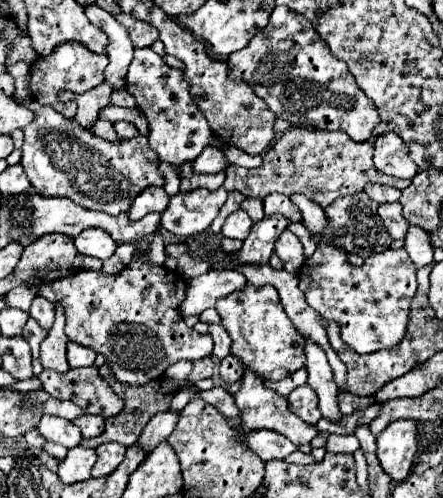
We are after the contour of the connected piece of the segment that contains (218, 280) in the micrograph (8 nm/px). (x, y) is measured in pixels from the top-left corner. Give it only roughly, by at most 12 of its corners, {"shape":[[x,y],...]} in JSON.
{"shape":[[236,269],[188,279],[182,317],[200,315],[244,285]]}

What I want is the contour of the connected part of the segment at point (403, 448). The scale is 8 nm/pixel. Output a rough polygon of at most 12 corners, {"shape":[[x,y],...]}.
{"shape":[[392,421],[378,437],[378,461],[404,481],[418,451],[416,421]]}

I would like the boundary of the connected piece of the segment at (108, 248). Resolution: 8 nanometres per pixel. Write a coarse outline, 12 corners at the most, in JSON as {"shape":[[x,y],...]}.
{"shape":[[102,229],[74,237],[82,255],[108,259],[116,243]]}

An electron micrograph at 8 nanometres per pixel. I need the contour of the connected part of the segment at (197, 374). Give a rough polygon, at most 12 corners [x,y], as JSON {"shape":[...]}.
{"shape":[[210,356],[194,361],[190,380],[212,377]]}

